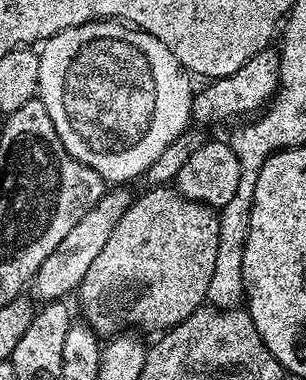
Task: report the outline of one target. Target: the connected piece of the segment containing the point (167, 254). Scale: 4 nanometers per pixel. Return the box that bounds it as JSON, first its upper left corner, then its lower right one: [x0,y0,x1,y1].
[77,186,219,338]

